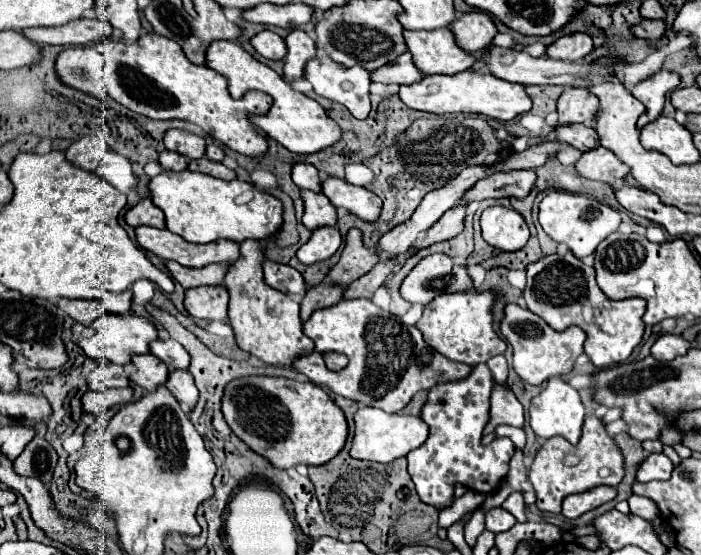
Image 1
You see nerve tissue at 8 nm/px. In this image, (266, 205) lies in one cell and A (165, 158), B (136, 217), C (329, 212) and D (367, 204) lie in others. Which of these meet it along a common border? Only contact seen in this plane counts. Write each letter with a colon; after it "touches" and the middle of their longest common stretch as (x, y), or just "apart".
A: touches (175, 170)
B: touches (160, 209)
C: apart
D: apart

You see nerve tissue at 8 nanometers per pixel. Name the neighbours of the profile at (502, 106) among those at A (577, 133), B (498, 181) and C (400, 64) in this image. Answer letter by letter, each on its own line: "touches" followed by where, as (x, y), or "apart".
A: apart
B: apart
C: touches (412, 82)

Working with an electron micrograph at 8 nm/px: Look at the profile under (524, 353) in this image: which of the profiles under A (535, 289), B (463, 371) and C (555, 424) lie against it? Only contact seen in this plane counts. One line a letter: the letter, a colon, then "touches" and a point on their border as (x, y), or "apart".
A: touches (560, 330)
B: apart
C: touches (551, 377)

